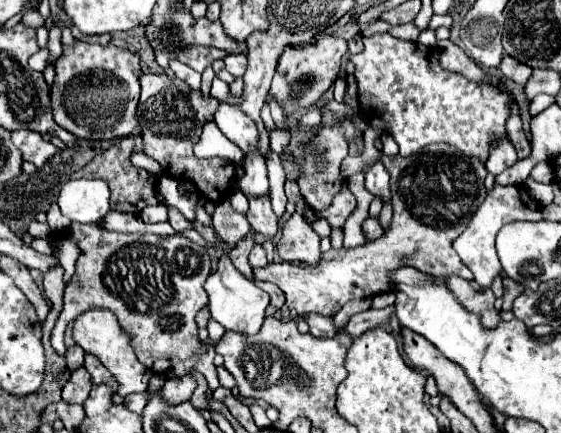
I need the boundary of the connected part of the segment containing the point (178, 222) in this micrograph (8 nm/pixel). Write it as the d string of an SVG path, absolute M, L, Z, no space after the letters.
M170 208L170 218L168 218L168 222L172 224L172 228L176 230L176 232L184 232L184 230L190 230L190 228L194 228L194 224L190 222L190 220L186 220L184 218L184 214L180 214L176 208Z

